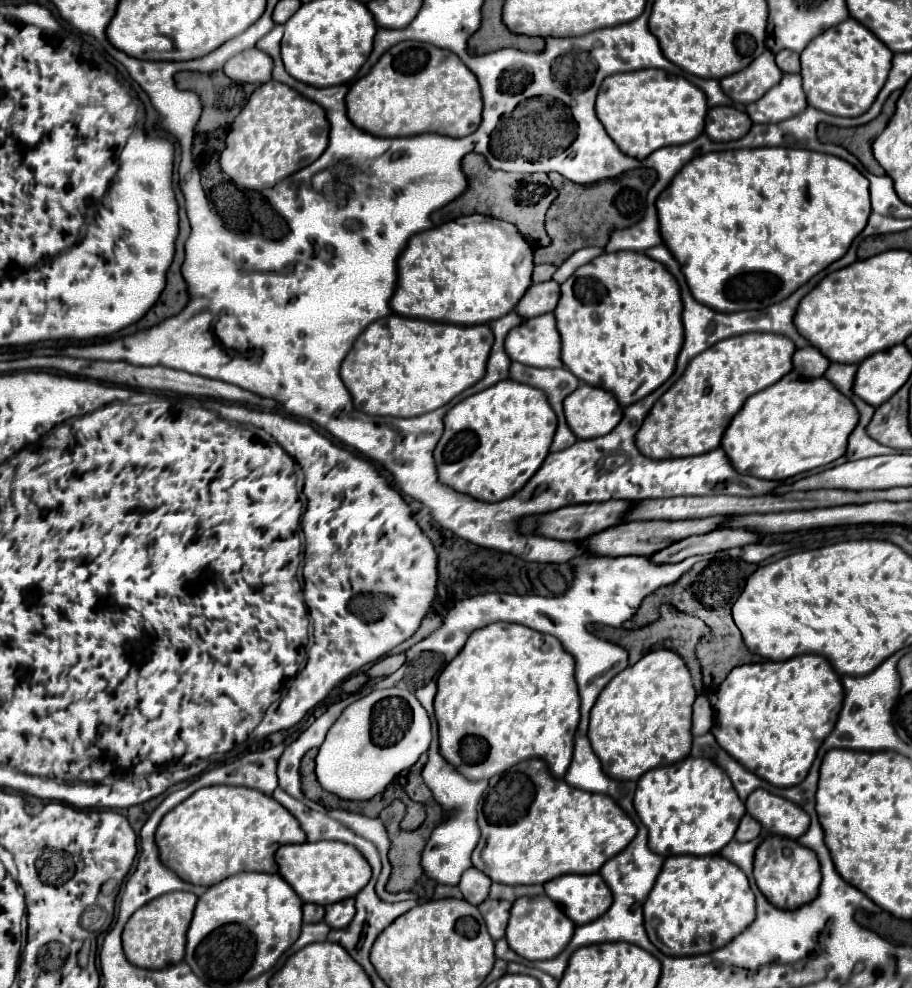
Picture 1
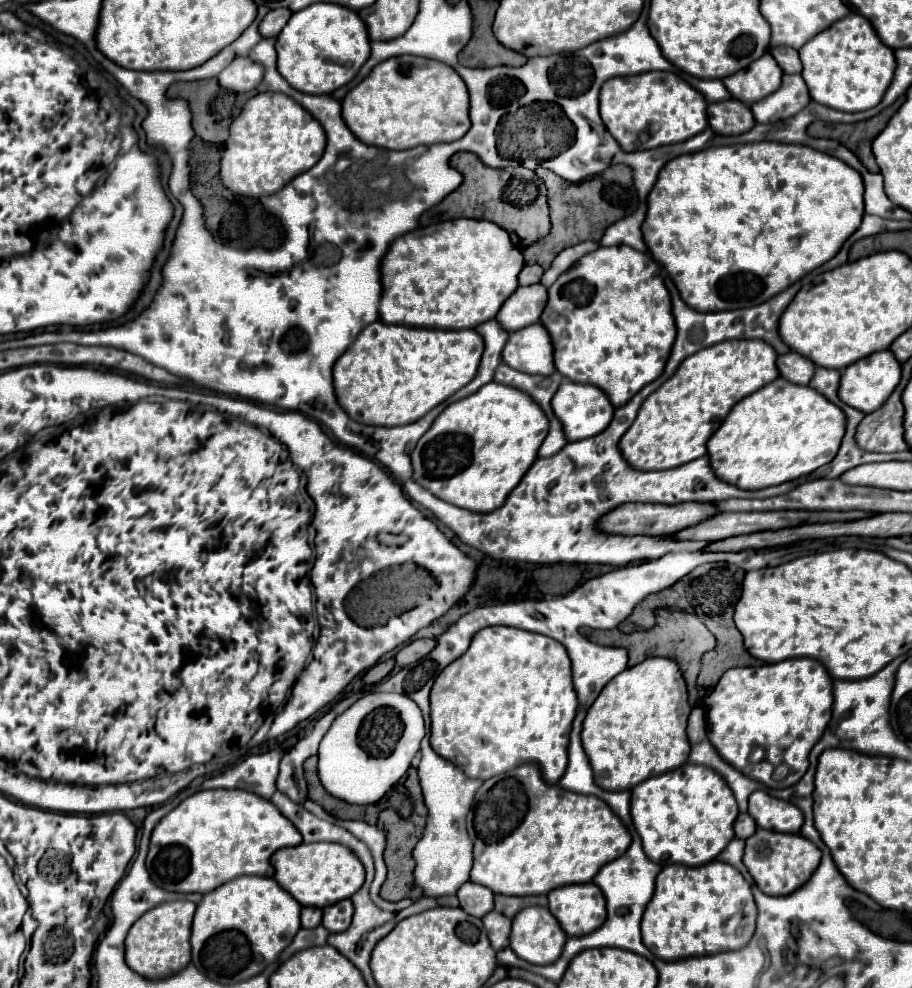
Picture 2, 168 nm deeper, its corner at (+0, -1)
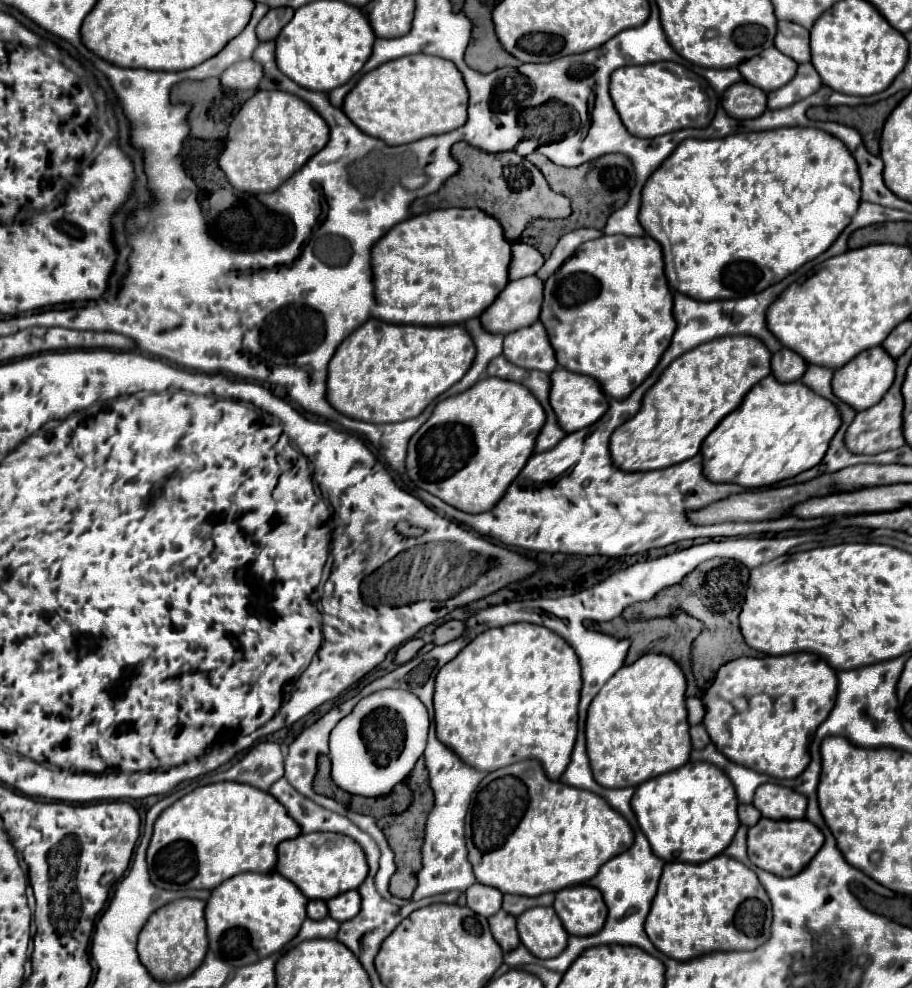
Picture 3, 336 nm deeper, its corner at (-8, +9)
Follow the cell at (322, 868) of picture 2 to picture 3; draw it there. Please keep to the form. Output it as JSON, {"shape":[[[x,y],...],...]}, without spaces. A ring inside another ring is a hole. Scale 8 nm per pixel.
{"shape":[[[312,832],[284,840],[278,846],[276,872],[292,880],[306,898],[330,900],[342,892],[358,888],[368,874],[368,864],[362,848],[352,838],[336,832]]]}

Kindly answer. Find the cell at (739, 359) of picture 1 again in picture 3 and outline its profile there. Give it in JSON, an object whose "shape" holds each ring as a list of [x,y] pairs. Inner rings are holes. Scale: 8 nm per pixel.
{"shape":[[[722,336],[684,352],[644,394],[638,414],[610,436],[612,464],[624,472],[648,472],[696,456],[716,424],[736,410],[746,392],[768,374],[770,352],[752,336]]]}

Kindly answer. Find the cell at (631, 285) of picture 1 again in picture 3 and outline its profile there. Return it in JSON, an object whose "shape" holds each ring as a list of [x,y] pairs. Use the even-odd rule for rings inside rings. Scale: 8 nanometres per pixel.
{"shape":[[[600,236],[596,240],[584,242],[546,282],[544,282],[544,304],[542,304],[542,314],[540,314],[540,322],[544,324],[546,332],[548,332],[548,340],[556,352],[556,360],[562,368],[572,370],[572,372],[580,372],[580,374],[588,374],[592,378],[598,380],[598,384],[604,388],[604,394],[610,398],[624,398],[628,396],[640,382],[644,382],[648,378],[648,374],[654,370],[654,366],[658,364],[660,356],[664,354],[664,350],[668,348],[670,340],[672,340],[672,332],[676,330],[676,320],[672,316],[672,290],[668,286],[668,280],[664,276],[664,262],[662,262],[662,248],[660,244],[656,244],[656,240],[652,240],[650,236]]]}

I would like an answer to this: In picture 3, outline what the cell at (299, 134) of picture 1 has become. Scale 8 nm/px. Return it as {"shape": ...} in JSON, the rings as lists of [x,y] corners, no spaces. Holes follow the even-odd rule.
{"shape":[[[258,90],[234,116],[218,166],[236,190],[250,194],[272,192],[320,152],[326,142],[328,124],[308,102],[280,90]]]}

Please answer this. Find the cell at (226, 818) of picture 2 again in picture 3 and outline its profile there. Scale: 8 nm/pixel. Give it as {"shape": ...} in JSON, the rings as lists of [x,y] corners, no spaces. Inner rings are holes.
{"shape":[[[240,782],[200,786],[168,806],[154,822],[154,832],[146,852],[150,880],[164,890],[214,890],[224,880],[242,872],[270,872],[276,866],[276,846],[298,834],[300,826],[296,820],[292,820],[284,806],[268,792]]]}

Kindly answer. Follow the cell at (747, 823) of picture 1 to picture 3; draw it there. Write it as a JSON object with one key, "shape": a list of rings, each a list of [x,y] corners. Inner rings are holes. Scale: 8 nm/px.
{"shape":[[[740,804],[738,806],[738,818],[744,826],[754,826],[762,818],[762,814],[752,804]]]}

